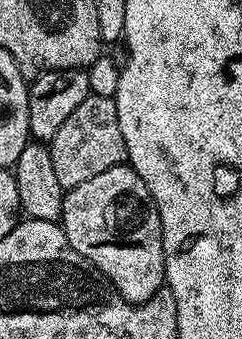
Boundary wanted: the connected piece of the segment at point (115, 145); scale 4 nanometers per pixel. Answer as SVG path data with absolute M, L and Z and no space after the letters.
M91 93L80 101L76 110L60 125L56 137L48 144L52 153L52 165L56 177L64 189L84 185L99 173L127 162L124 133L120 133L120 117L116 117L116 105L109 94Z

